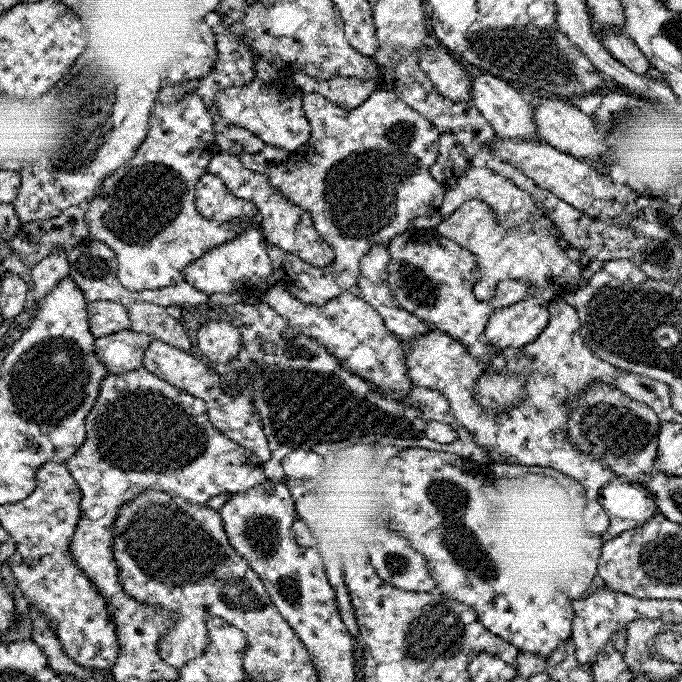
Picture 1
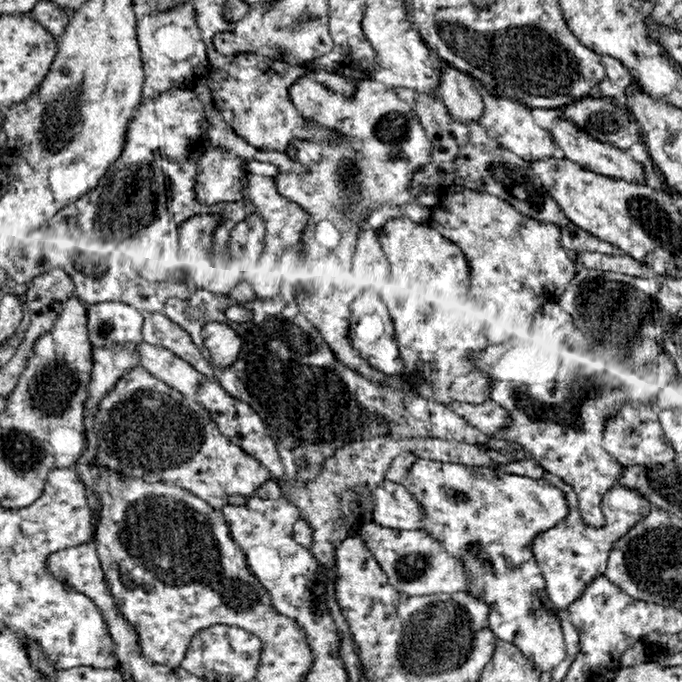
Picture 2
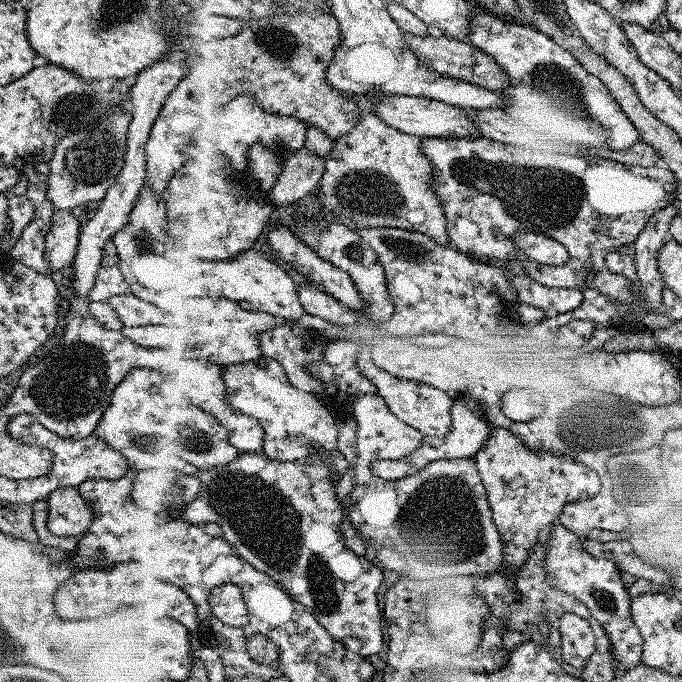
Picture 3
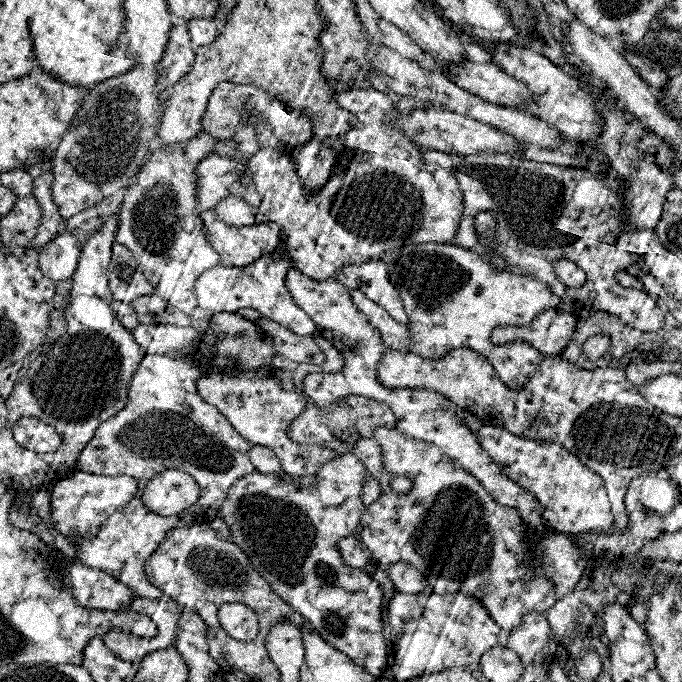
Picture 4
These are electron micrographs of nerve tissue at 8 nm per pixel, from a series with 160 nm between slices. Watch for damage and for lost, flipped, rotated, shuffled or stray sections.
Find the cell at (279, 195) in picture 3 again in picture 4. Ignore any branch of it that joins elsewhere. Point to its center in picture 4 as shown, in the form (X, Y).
(313, 162)

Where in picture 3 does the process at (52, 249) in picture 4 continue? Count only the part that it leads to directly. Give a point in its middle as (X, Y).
(61, 243)

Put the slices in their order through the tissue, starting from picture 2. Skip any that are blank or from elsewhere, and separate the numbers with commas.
2, 1, 4, 3

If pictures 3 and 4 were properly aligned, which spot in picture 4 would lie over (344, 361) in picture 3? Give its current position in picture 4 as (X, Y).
(357, 376)

